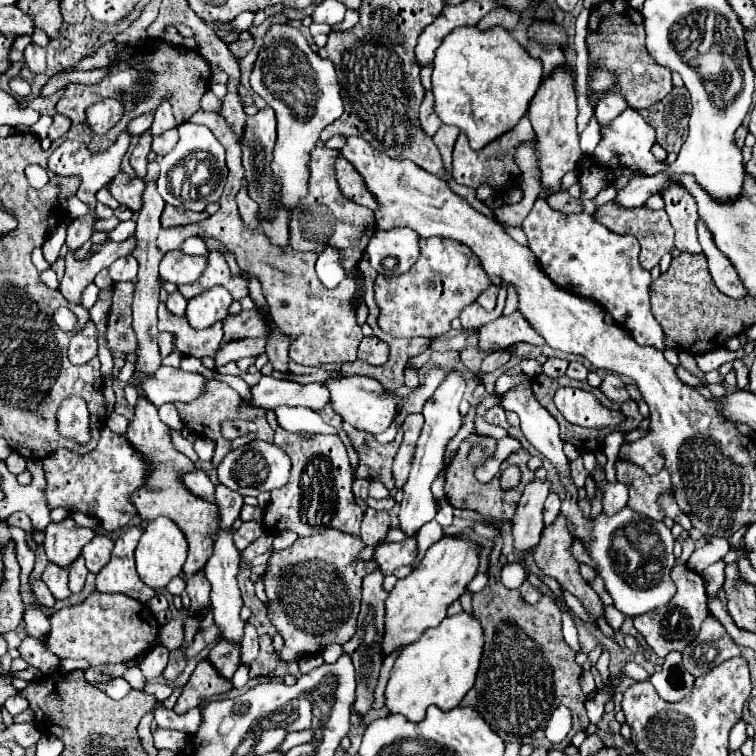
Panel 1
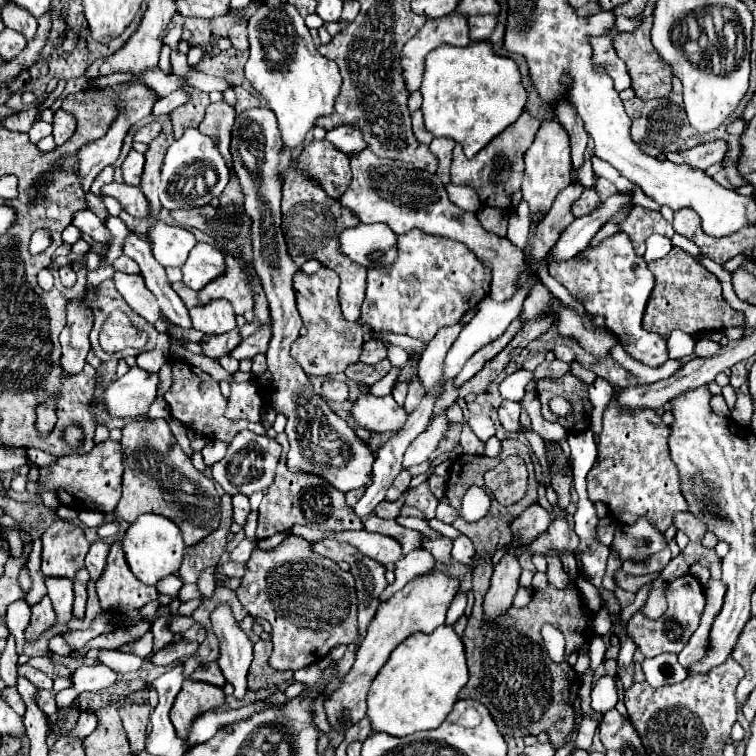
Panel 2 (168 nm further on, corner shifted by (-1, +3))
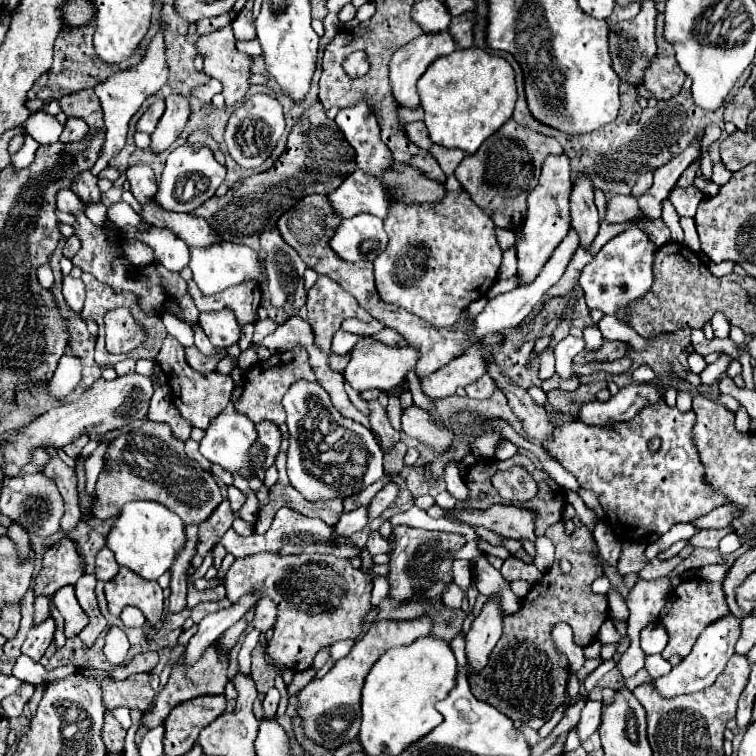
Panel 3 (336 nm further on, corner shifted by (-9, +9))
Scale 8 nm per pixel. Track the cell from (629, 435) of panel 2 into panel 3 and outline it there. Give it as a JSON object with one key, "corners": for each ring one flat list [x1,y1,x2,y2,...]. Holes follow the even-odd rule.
{"corners":[[665,402,647,406,635,416,631,422,617,422,606,426,587,426,582,422,571,422,565,426,557,426,553,436,543,442,543,450,549,452,567,472,571,472,581,488,593,490,601,508,607,514,607,524,613,528,621,542,637,540,647,534,665,534,673,524,679,522,693,522,699,516,715,510,717,506,725,504,725,496,713,492,713,488,705,482,705,468,701,464,699,452,693,444,693,426,695,414,693,412,679,412,677,408,669,408],[659,436,661,448,657,454,649,452,647,442]]}

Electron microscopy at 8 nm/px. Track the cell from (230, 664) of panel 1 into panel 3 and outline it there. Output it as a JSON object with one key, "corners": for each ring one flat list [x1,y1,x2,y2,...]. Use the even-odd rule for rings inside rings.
{"corners":[[211,644,203,656,193,664,193,666,181,666,179,660,171,666,171,674,169,674,169,680,165,684,163,690,157,692,157,698,155,698,155,704,151,710,143,712,141,716,141,724,147,726,147,728,155,728,159,726,169,710,173,710,175,706,187,702,187,700,193,700,193,698,199,698,199,696,215,696,215,694,223,694,225,690,225,684,229,682,227,678,227,666,229,666,229,654,223,654,217,650,217,644]]}

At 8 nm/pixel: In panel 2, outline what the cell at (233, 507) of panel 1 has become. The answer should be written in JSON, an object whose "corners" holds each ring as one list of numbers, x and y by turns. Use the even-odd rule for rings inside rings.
{"corners":[[223,494,221,496,221,526,205,538,205,542,199,542,193,548,185,550,185,562,181,564,179,576,183,584,197,584,199,574,207,566,217,566,221,554,227,548,227,536,229,536,229,526,233,522,233,504,231,496]]}

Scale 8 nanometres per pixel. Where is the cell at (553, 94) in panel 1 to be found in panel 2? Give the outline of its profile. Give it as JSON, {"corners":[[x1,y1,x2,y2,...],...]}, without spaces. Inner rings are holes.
{"corners":[[543,120,531,148,525,152,525,176,523,176,523,200,529,204,531,214,541,210,547,212,555,196,571,184,571,144,565,126,559,120]]}

